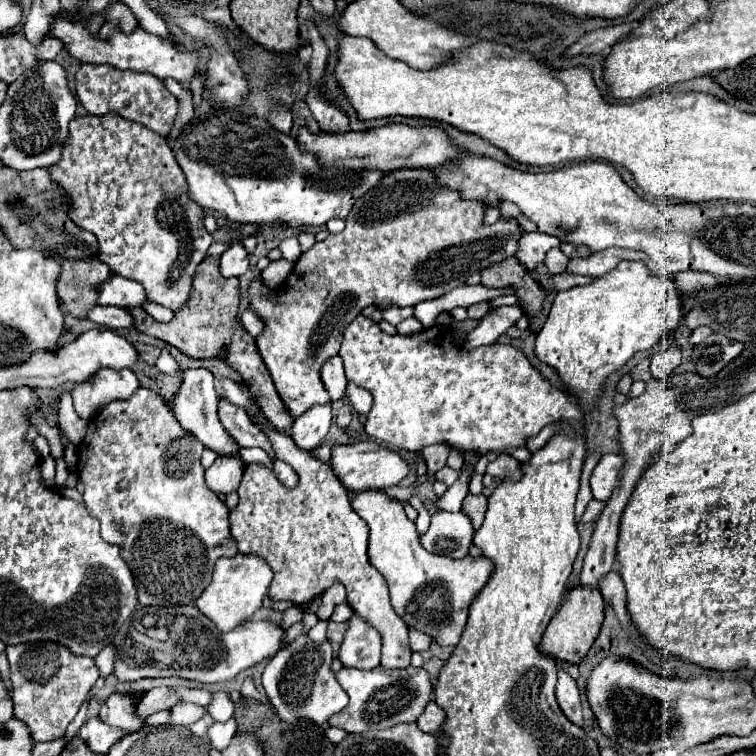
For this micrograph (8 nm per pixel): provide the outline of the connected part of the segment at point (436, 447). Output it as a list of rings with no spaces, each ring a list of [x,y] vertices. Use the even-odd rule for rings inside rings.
[[[434,443],[434,445],[428,445],[422,449],[422,457],[426,461],[426,467],[428,467],[428,473],[424,477],[418,477],[420,483],[424,483],[428,479],[430,473],[436,473],[438,469],[442,469],[446,465],[446,457],[450,453],[450,445],[448,443]]]

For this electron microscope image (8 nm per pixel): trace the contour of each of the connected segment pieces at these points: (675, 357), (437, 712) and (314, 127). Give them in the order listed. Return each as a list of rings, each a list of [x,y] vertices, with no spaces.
[[[672,345],[672,347],[660,351],[660,353],[656,353],[652,357],[650,369],[652,369],[652,375],[656,379],[670,381],[672,379],[672,373],[680,367],[680,363],[682,363],[682,351],[676,345]]]
[[[430,701],[428,707],[424,709],[424,713],[420,715],[420,719],[416,721],[418,727],[430,735],[434,735],[438,739],[438,745],[444,745],[446,743],[446,737],[442,735],[442,721],[444,721],[444,711],[434,703]]]
[[[298,101],[298,103],[292,107],[292,117],[294,117],[294,125],[292,125],[292,133],[290,133],[292,137],[296,137],[296,129],[300,129],[302,125],[308,127],[310,133],[318,135],[320,127],[318,127],[316,119],[312,117],[312,113],[310,113],[310,109],[308,109],[308,105],[306,105],[304,101]]]

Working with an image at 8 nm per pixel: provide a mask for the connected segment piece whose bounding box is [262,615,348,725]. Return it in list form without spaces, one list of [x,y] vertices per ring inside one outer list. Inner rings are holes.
[[[306,615],[302,619],[302,623],[304,623],[304,631],[290,645],[280,649],[274,659],[268,661],[264,675],[262,675],[262,685],[264,685],[268,699],[272,701],[274,709],[276,709],[278,717],[284,723],[294,723],[298,719],[310,719],[310,721],[322,725],[334,713],[340,713],[346,707],[348,695],[338,685],[336,677],[330,671],[330,663],[334,657],[330,641],[314,643],[308,637],[308,617]]]

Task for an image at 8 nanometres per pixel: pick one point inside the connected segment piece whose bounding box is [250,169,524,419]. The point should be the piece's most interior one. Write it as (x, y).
(407, 240)

